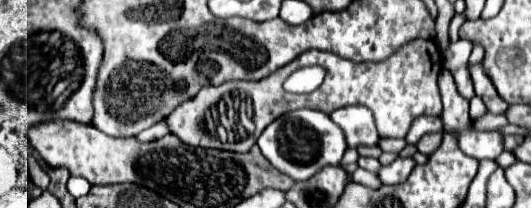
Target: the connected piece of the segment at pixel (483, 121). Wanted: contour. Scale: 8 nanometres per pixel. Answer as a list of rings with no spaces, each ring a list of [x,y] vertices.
[[[486,111],[478,119],[472,119],[472,123],[470,123],[470,127],[476,129],[476,131],[494,131],[494,129],[502,129],[506,125],[508,125],[506,115],[494,115],[490,111]]]

